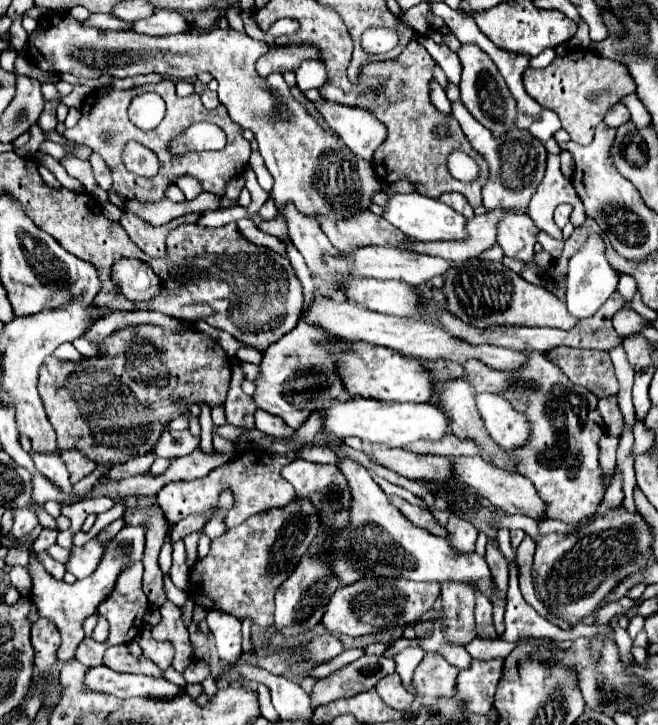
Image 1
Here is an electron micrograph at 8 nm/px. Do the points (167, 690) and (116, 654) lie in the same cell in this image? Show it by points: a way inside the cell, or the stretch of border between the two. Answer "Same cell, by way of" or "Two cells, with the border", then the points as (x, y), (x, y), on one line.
Two cells, with the border (104, 664), (107, 667), (110, 667), (111, 669), (114, 669), (118, 672), (145, 674), (153, 677), (163, 675)

